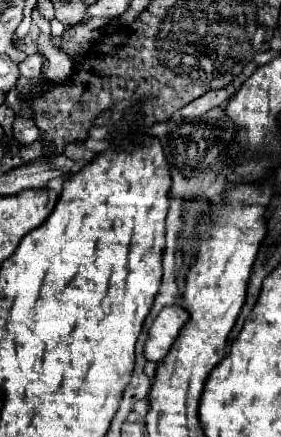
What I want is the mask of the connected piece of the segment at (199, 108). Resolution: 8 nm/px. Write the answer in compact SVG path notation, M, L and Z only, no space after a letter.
M226 89L208 91L208 93L204 93L202 97L194 99L192 103L188 103L186 107L182 107L180 113L182 113L184 117L200 117L200 115L204 115L206 111L210 111L210 109L214 109L214 107L226 103L226 101L228 101L228 91L226 91Z

